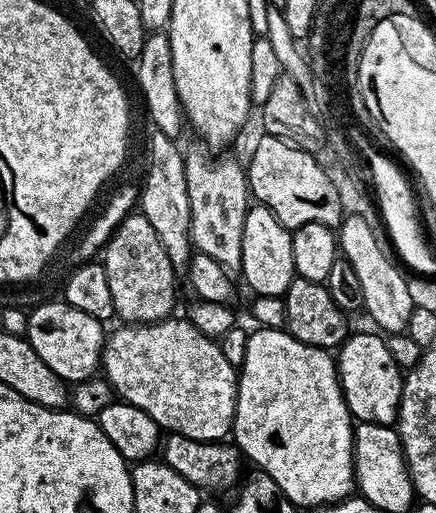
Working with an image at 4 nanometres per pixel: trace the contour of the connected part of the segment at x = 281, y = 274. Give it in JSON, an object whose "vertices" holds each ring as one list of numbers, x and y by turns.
{"vertices":[[253,203,246,214,246,222,242,226,242,262,239,275,253,288,256,296,283,297,287,292,290,282,296,279,296,267,294,266,294,246,292,245,292,232,282,222,278,222,267,204]]}

